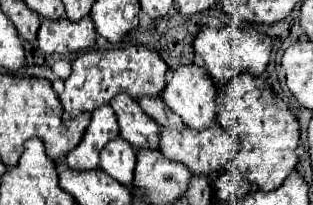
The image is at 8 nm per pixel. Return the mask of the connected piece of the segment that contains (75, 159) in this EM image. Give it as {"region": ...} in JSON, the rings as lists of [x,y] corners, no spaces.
{"region":[[[102,105],[92,113],[92,121],[76,149],[68,153],[66,165],[70,169],[86,171],[86,169],[96,169],[98,167],[98,155],[102,147],[118,135],[118,121],[110,105]]]}

